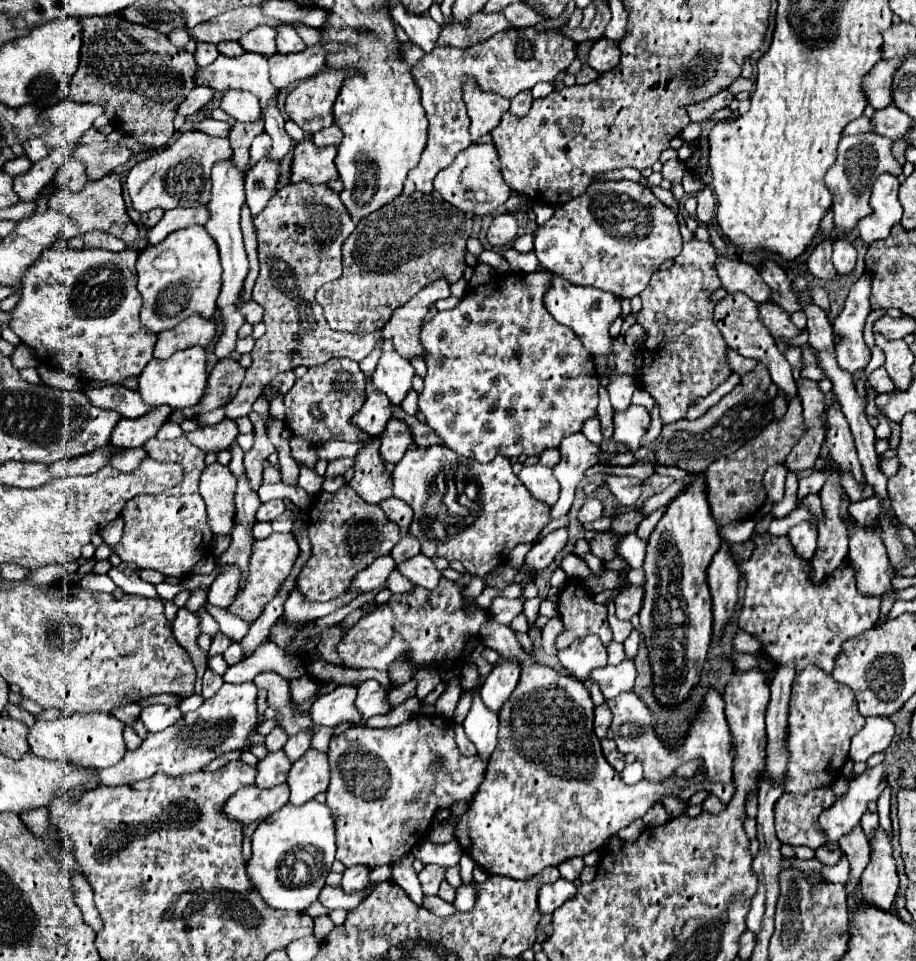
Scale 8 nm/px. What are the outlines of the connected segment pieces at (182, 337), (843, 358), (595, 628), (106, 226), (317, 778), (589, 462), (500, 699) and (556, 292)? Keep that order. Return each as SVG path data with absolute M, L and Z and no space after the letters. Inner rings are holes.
M190 316L180 322L176 328L158 334L158 342L154 346L154 358L166 360L178 350L186 350L190 346L208 346L216 336L216 322L204 320L200 316Z
M864 272L852 284L844 308L832 325L833 333L839 333L834 334L834 338L838 338L834 348L842 370L858 372L870 362L870 350L862 338L864 322L870 312L870 272Z
M570 582L560 592L558 610L566 626L566 630L556 640L558 650L570 646L576 638L584 638L588 634L600 636L604 646L612 642L612 630L608 626L606 606L594 604L590 592L586 592L580 582Z
M116 172L106 174L102 180L86 182L86 186L80 192L56 190L48 198L48 208L64 212L70 218L70 226L66 230L62 230L62 234L60 234L60 238L66 242L78 234L90 232L90 230L102 230L102 232L114 234L114 236L122 238L126 244L130 244L138 238L138 228L126 214L126 206L122 200L122 184L120 184L120 176Z
M310 748L298 762L292 764L288 774L290 786L290 802L300 806L312 800L316 794L328 788L330 772L328 772L328 756Z
M572 434L562 438L560 446L560 462L554 468L554 478L558 480L562 492L552 508L552 520L568 514L572 502L574 502L574 490L578 486L578 480L584 478L584 472L598 464L598 452L600 448L586 440L584 434Z
M502 660L494 666L494 670L486 676L480 688L480 696L488 710L498 712L502 708L502 704L510 698L520 680L520 670L522 668L518 660Z
M552 274L550 288L544 294L544 306L546 310L550 310L556 322L572 328L578 334L578 338L592 356L610 354L612 336L608 334L608 328L620 316L620 300L614 294L590 286L574 286L564 278L558 278L558 274Z

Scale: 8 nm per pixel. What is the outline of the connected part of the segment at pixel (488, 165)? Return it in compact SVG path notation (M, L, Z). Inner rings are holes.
M492 142L472 144L470 148L462 150L462 154L458 154L458 158L454 158L454 162L448 168L444 168L442 172L436 174L434 190L452 206L456 206L464 212L478 214L478 216L496 212L508 200L508 196L512 192L500 174L498 152Z

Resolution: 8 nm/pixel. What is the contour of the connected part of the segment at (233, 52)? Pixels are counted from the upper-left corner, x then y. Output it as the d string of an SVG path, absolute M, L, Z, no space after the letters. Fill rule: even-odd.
M218 42L216 48L224 56L242 56L244 54L244 50L242 50L242 46L238 42Z

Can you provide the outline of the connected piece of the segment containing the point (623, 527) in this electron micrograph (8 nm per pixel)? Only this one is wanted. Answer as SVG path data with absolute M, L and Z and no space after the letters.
M640 508L630 510L630 512L624 512L624 514L616 514L616 518L612 518L612 528L608 532L618 534L618 536L636 532L636 528L638 528L638 524L642 520L644 520L644 514L642 514Z

